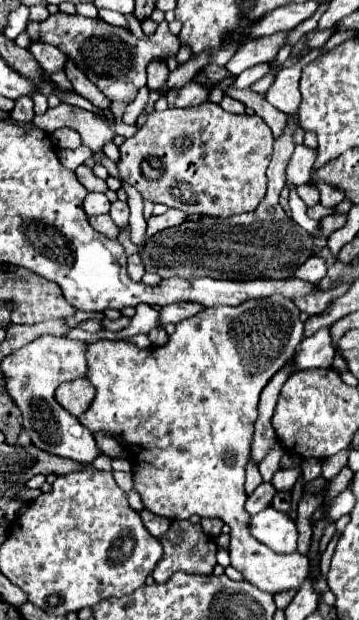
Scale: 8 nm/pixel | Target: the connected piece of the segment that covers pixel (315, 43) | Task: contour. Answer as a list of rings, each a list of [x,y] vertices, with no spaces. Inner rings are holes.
[[[331,27],[331,29],[315,29],[315,31],[311,31],[309,35],[307,35],[307,41],[305,41],[305,45],[309,47],[309,49],[319,49],[319,47],[323,47],[327,41],[329,41],[329,37],[335,33],[335,27]]]

